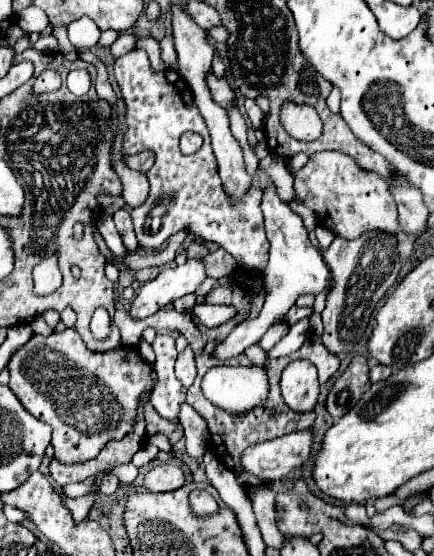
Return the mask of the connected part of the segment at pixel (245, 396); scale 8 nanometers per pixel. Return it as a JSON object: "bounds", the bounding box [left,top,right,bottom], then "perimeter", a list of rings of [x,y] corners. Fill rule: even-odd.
{"bounds":[203,345,269,413],"perimeter":[[[251,345],[243,353],[247,355],[249,361],[253,361],[253,367],[227,367],[227,365],[221,365],[221,367],[213,367],[213,371],[209,371],[205,375],[205,379],[203,379],[205,397],[211,403],[215,403],[215,405],[219,405],[219,407],[223,407],[225,411],[231,411],[231,413],[251,411],[269,393],[267,375],[265,375],[265,369],[263,369],[263,365],[267,361],[265,351],[261,347],[257,347],[257,345]]]}

